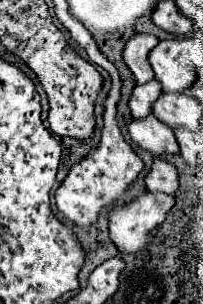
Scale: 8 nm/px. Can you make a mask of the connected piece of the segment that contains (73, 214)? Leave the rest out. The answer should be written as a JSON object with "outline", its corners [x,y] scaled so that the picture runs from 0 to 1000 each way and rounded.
{"outline":[[[433,135],[414,148],[433,194],[493,220],[512,220],[542,240],[542,299],[512,326],[512,411],[502,411],[502,438],[493,438],[493,464],[473,477],[473,490],[453,490],[414,523],[394,523],[384,536],[365,536],[325,576],[325,589],[305,595],[305,609],[276,622],[276,674],[286,694],[315,701],[315,714],[335,714],[345,727],[365,727],[374,740],[443,740],[483,720],[483,701],[502,688],[532,688],[542,674],[571,668],[571,655],[591,648],[591,635],[611,622],[640,615],[640,602],[680,582],[680,569],[709,556],[700,523],[650,497],[650,484],[621,470],[611,444],[581,424],[571,405],[571,339],[591,326],[591,247],[571,234],[571,220],[483,168],[463,135]]]}

